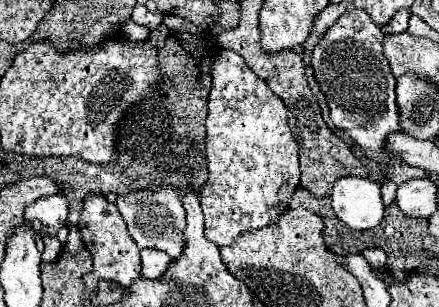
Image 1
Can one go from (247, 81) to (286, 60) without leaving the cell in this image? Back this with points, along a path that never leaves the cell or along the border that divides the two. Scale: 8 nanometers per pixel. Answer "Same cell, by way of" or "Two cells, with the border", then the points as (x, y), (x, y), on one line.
Two cells, with the border (233, 50), (239, 53), (247, 62), (247, 65), (261, 79), (267, 82), (271, 91), (285, 102), (288, 109), (288, 122)

